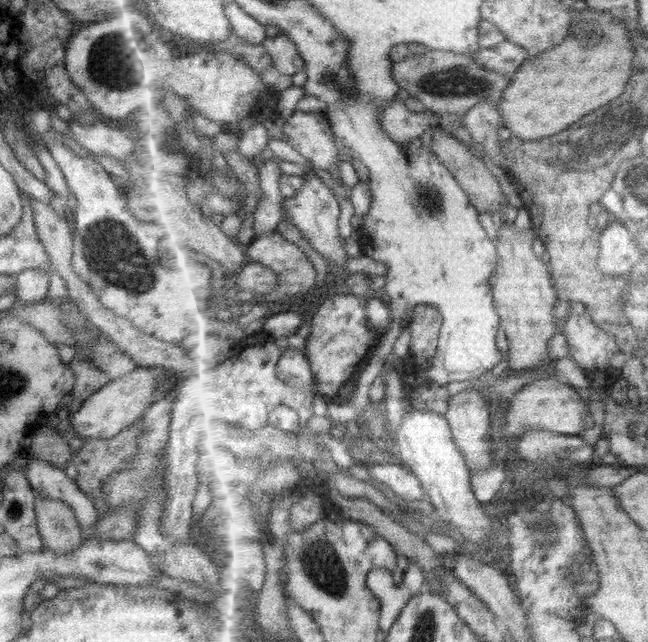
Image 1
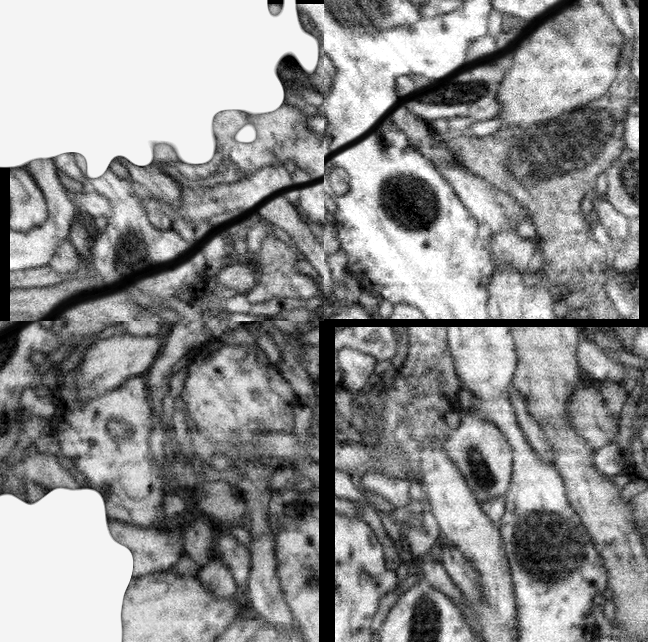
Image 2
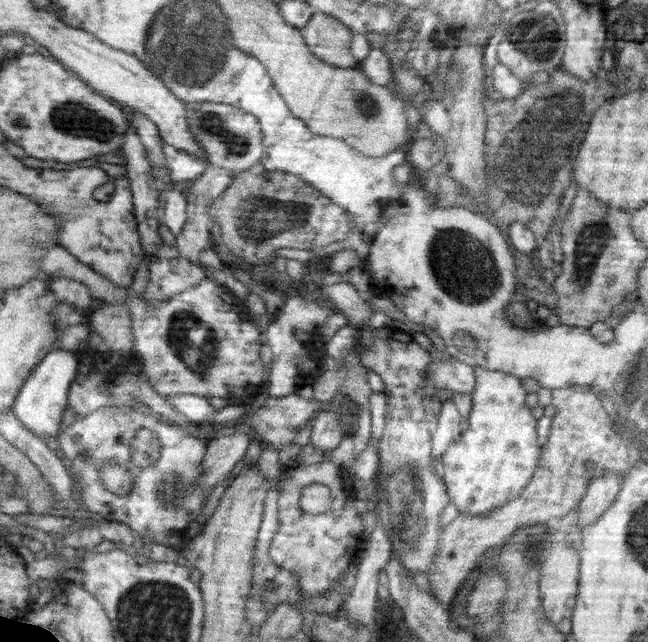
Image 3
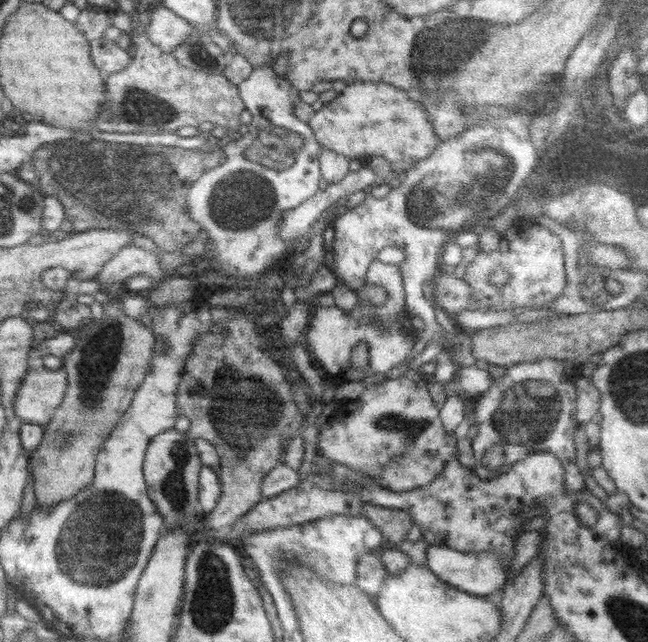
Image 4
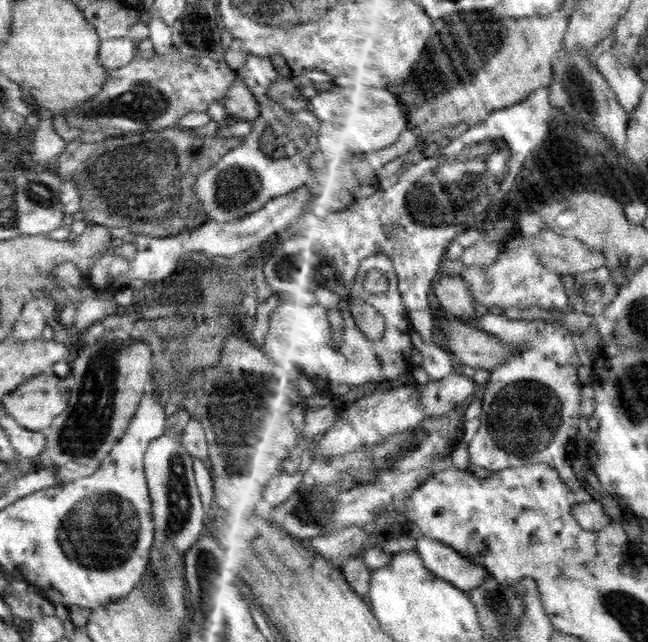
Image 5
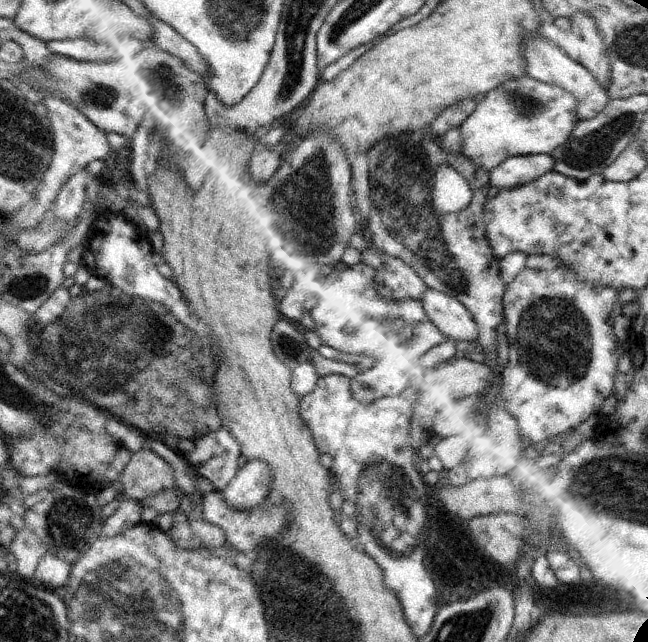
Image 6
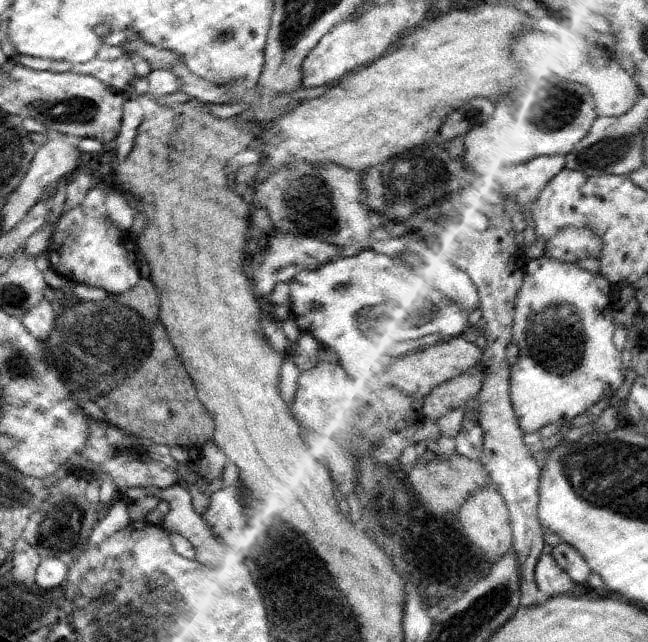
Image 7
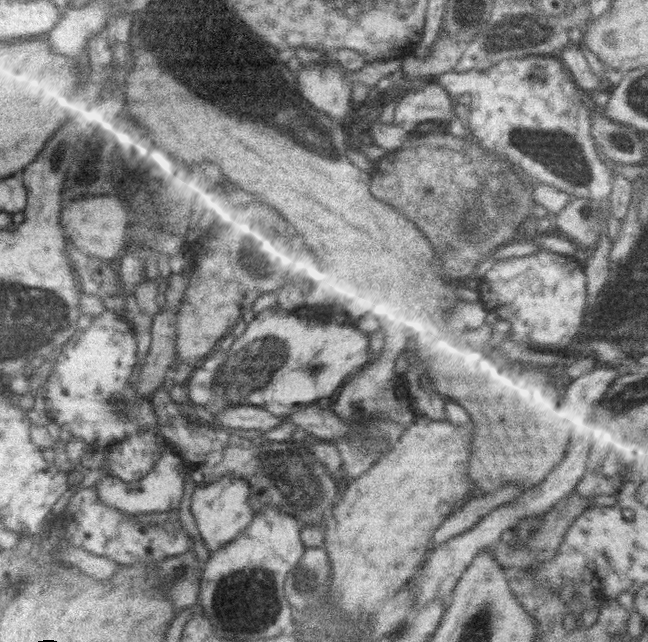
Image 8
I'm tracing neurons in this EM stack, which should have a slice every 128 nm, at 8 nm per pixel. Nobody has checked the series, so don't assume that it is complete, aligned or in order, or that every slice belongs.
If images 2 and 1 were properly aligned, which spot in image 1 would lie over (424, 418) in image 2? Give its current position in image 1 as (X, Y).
(414, 409)

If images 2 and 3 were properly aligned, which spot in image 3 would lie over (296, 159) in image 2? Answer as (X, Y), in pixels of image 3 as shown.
(483, 420)

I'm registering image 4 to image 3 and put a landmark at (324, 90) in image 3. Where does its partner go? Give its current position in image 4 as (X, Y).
(98, 387)

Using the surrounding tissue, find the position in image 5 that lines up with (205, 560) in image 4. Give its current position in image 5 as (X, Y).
(208, 571)

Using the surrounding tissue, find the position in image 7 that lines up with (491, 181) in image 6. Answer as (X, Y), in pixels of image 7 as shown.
(513, 175)

